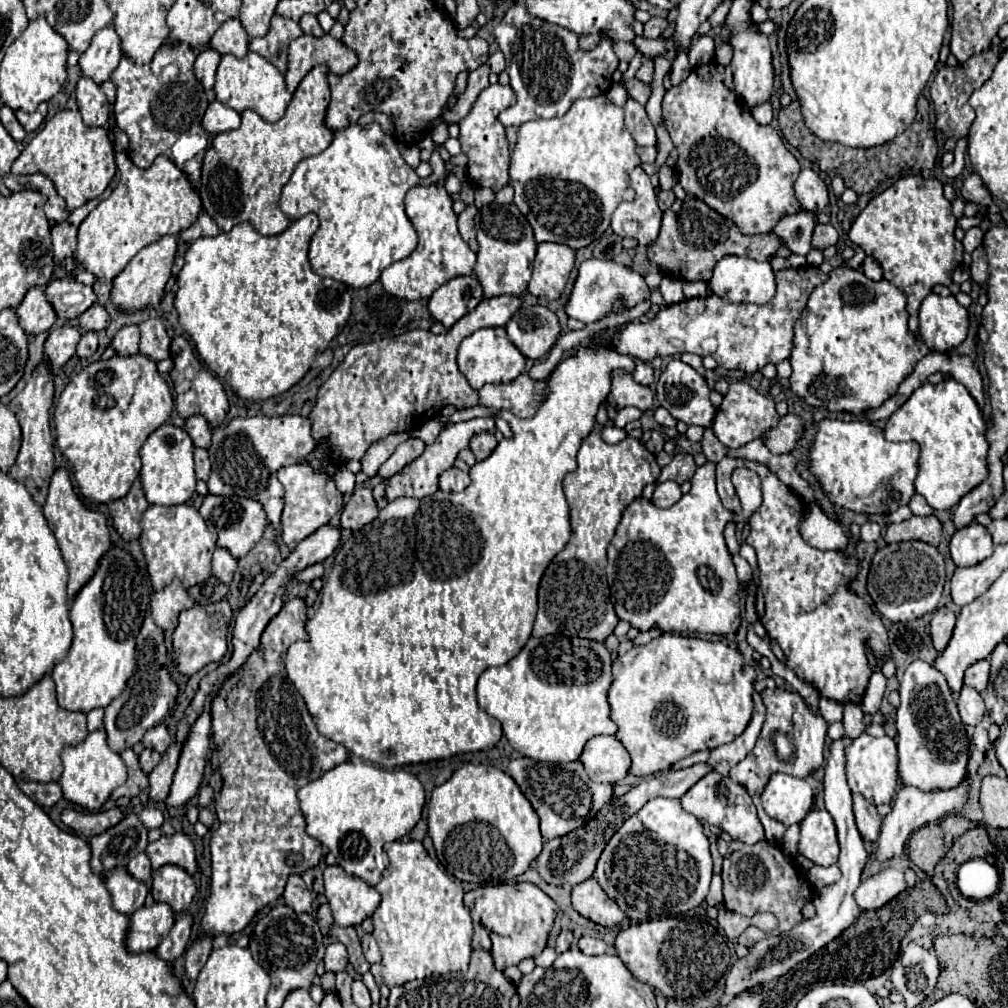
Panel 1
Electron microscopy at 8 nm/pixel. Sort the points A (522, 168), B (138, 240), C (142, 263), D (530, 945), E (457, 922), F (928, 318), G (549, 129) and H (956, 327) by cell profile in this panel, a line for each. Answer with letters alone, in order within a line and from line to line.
A G
B
C
D
E
F H

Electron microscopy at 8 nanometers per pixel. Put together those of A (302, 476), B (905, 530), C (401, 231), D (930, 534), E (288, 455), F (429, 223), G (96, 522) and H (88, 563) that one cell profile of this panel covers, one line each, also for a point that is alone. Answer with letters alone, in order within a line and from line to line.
A
B D
C
E
F
G H

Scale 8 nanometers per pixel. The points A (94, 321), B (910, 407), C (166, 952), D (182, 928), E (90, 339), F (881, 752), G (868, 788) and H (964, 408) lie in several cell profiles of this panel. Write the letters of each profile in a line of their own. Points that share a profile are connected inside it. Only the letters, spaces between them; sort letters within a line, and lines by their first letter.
A
B H
C D
E
F G

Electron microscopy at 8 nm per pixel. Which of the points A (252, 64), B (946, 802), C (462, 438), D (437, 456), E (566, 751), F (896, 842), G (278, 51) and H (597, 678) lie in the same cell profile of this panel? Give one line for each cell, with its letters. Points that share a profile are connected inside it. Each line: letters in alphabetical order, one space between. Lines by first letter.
A
B F
C D
E H
G

